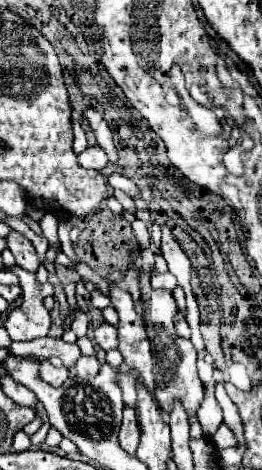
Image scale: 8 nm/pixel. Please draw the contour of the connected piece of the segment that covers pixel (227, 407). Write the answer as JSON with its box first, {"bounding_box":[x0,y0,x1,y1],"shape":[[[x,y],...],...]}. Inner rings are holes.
{"bounding_box":[216,382,246,450],"shape":[[[216,382],[216,398],[223,412],[224,423],[233,431],[237,440],[238,447],[244,450],[246,441],[244,438],[244,430],[239,412],[233,401],[227,395],[225,388],[221,382]]]}

